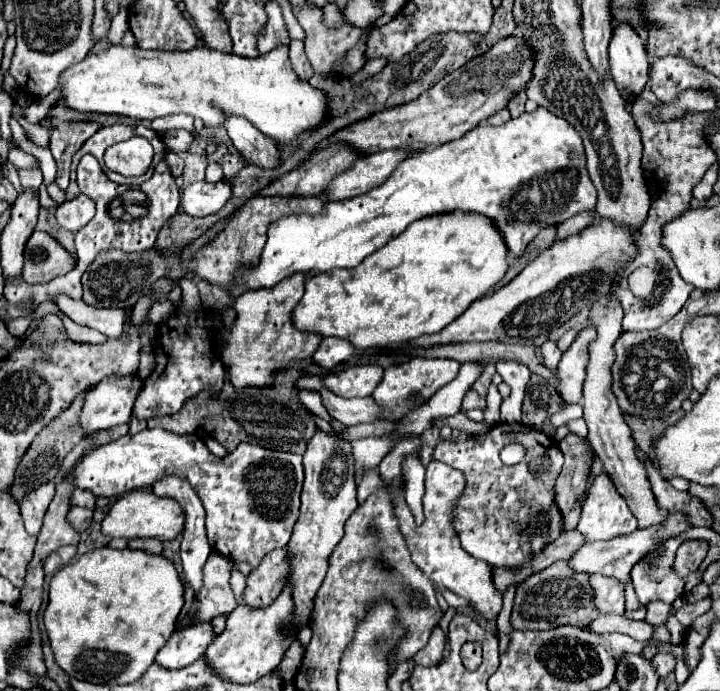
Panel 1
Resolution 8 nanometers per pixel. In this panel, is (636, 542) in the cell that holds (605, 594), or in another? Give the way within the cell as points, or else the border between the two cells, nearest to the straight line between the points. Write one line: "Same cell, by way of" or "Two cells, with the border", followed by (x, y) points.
Two cells, with the border (591, 575), (614, 577), (616, 580), (619, 580), (624, 585), (625, 611)

